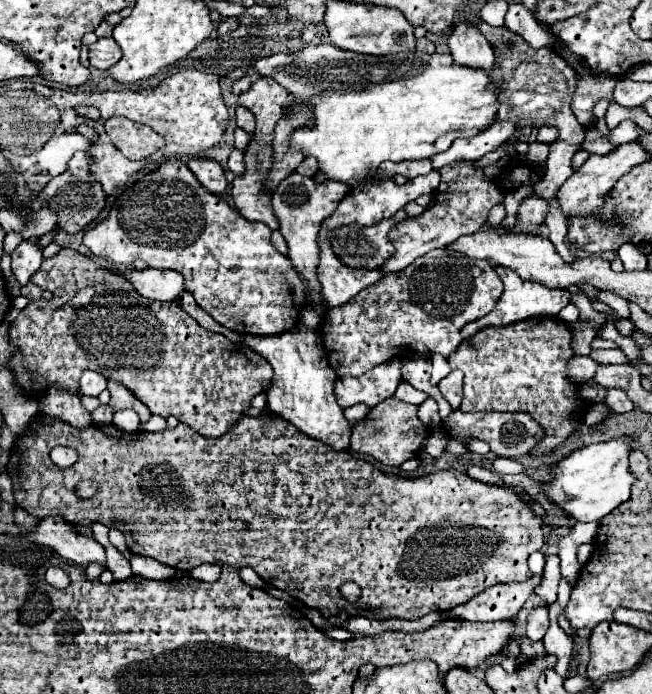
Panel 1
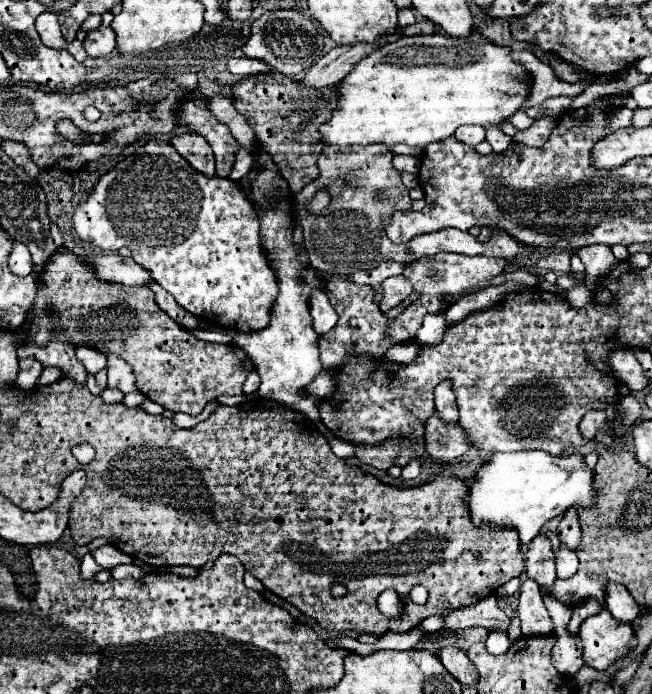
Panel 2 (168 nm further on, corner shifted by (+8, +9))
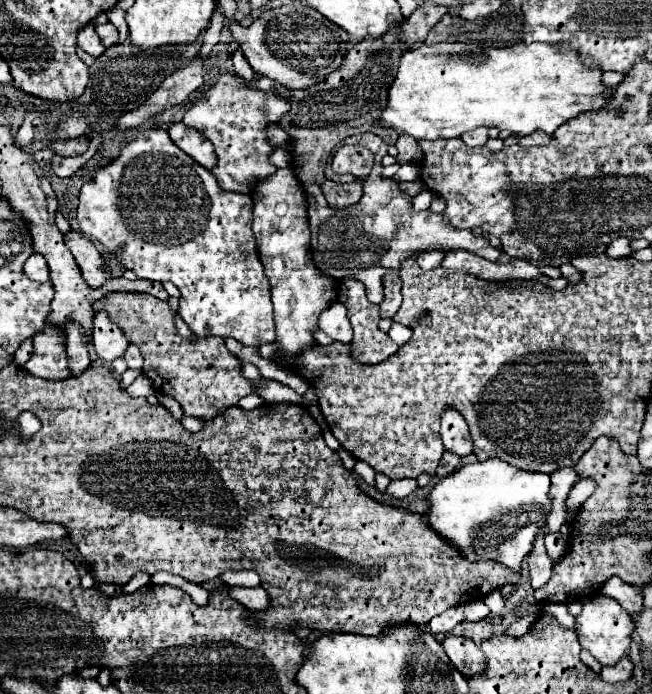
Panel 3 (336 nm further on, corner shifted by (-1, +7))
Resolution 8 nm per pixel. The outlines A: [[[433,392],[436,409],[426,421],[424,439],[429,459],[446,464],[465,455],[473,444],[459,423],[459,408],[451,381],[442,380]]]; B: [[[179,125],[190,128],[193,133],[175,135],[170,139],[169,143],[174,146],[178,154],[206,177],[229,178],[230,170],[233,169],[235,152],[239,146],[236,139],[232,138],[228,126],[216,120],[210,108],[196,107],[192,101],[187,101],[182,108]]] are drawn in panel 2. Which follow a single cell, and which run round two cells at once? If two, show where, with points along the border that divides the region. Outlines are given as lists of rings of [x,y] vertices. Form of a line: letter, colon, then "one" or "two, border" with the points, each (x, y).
A: two, border (435, 409), (443, 420), (452, 423), (458, 422)
B: two, border (193, 132), (195, 131), (200, 134), (208, 143), (214, 155), (216, 175)

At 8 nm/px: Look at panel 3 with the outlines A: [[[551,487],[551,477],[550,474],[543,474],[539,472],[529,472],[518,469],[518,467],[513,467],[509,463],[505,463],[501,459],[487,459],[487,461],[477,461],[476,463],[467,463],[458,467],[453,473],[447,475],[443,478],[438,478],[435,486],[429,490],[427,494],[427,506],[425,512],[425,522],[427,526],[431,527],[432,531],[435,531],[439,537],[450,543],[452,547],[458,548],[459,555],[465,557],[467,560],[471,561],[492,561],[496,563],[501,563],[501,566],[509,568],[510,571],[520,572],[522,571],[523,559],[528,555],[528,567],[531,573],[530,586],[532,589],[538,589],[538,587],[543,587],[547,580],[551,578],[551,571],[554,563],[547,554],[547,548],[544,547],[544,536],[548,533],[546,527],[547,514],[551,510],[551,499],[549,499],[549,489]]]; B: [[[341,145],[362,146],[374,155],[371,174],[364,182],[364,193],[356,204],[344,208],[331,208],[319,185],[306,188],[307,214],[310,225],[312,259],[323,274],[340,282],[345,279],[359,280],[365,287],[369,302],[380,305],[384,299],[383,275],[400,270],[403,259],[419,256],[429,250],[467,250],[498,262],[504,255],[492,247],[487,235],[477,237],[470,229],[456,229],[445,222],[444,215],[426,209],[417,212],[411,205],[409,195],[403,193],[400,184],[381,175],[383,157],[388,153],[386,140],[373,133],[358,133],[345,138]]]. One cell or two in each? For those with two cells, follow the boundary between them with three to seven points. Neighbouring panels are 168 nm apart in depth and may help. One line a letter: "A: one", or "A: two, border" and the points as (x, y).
A: two, border (545, 526), (534, 536), (532, 547), (528, 554)
B: one

